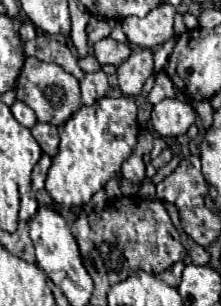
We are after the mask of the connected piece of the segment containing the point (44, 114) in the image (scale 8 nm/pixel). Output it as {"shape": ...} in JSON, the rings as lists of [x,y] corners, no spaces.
{"shape":[[[26,57],[26,63],[18,77],[16,95],[18,95],[18,101],[26,103],[36,113],[38,121],[54,123],[54,125],[60,125],[60,123],[64,125],[68,121],[68,117],[72,117],[82,105],[78,79],[74,75],[66,73],[60,65],[42,63],[36,57]]]}

